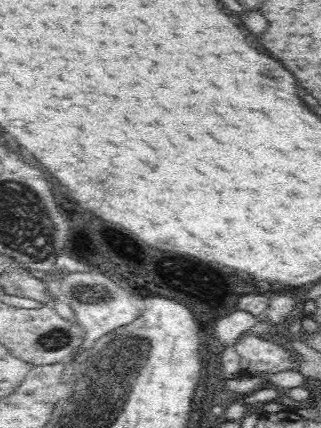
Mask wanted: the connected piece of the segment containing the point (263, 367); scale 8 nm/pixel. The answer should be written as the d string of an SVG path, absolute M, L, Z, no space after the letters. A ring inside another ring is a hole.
M240 335L233 344L237 355L239 355L239 367L241 373L281 373L281 371L298 371L297 355L291 349L285 349L279 343L273 343L271 339L257 337L257 335ZM279 359L279 361L277 361ZM277 365L285 369L277 369Z

